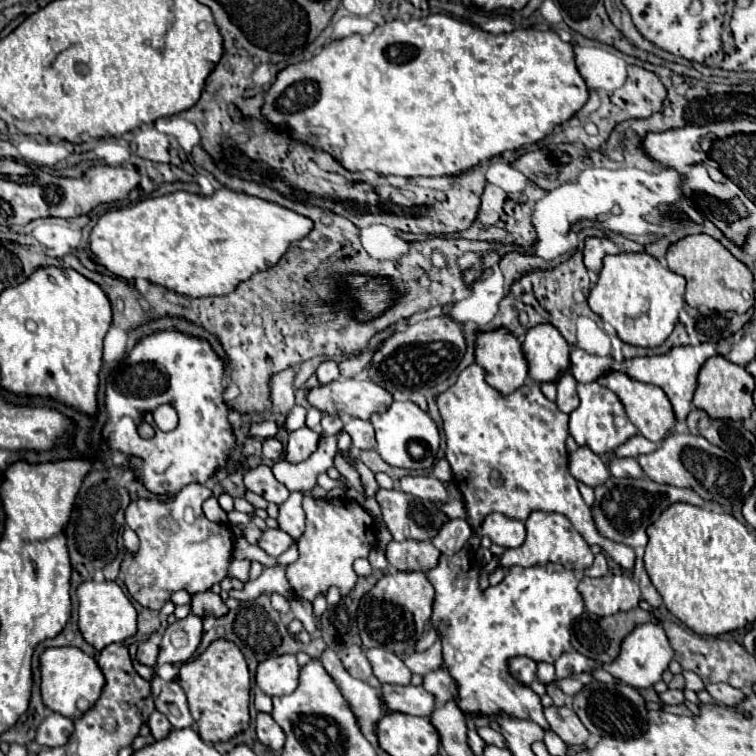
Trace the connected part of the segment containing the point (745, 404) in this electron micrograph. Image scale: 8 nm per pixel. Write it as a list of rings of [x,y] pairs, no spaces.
[[[713,356],[709,358],[697,378],[697,390],[693,396],[693,406],[705,410],[711,418],[729,418],[729,420],[745,420],[751,414],[753,408],[753,394],[755,380],[743,366],[737,366],[729,362],[727,358]]]

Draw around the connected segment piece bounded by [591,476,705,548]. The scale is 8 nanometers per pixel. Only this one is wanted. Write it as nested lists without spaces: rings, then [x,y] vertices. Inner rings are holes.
[[[609,478],[605,484],[595,488],[595,504],[591,506],[593,522],[601,536],[627,544],[631,548],[645,548],[647,526],[661,516],[665,508],[675,502],[687,502],[693,506],[705,506],[705,500],[689,488],[675,488],[669,484],[657,484],[649,478]]]

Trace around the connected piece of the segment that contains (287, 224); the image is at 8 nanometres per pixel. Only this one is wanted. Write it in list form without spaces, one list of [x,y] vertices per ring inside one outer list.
[[[217,190],[211,198],[175,192],[161,198],[147,198],[135,206],[111,210],[99,218],[89,236],[89,256],[95,264],[105,266],[117,278],[135,282],[143,278],[151,284],[163,286],[183,296],[223,296],[233,292],[239,282],[249,280],[253,274],[269,270],[279,262],[291,242],[301,240],[313,222],[277,204],[269,204],[259,198],[235,194],[231,190]]]

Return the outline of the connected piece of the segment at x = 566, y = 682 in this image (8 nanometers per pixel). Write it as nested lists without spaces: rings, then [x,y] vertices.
[[[583,672],[583,674],[573,674],[569,678],[563,678],[561,682],[557,680],[557,686],[567,694],[567,696],[575,696],[581,692],[581,686],[587,686],[593,680],[591,672]]]

